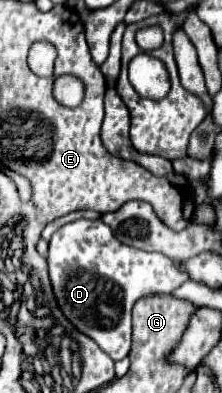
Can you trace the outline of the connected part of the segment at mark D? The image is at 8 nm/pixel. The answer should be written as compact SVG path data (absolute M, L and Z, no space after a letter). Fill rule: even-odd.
M81 218L69 222L49 240L47 268L61 312L113 360L123 360L131 350L131 308L141 294L169 294L187 282L187 274L177 266L179 262L163 254L145 254L117 242L111 228L101 220Z

